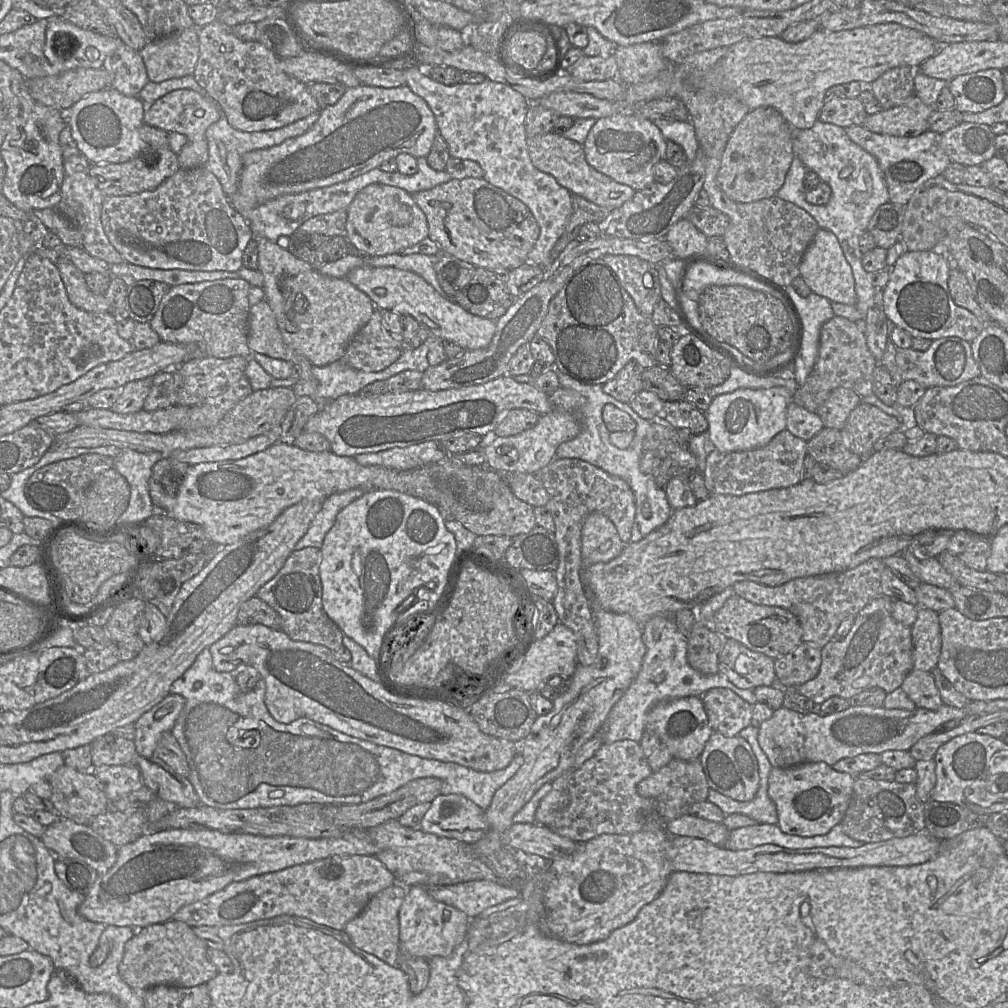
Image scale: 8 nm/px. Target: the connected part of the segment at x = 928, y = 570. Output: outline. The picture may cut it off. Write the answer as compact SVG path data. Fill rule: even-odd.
M905 550L901 555L921 583L938 586L947 590L958 584L943 568L938 558L916 558L912 551Z

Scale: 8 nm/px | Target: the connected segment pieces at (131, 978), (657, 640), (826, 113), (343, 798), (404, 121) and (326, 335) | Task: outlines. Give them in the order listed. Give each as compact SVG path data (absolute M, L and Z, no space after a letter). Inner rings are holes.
M170 919L135 929L138 931L126 942L118 966L120 977L131 988L147 990L157 985L195 987L207 983L219 973L208 958L207 946L186 923Z
M656 615L642 623L642 638L646 646L641 669L624 695L611 709L604 722L600 736L603 744L621 740L639 743L646 729L649 711L658 703L689 696L702 696L713 688L728 688L752 706L757 699L751 689L741 689L723 674L704 675L693 669L687 660L688 638L678 629L673 615Z
M832 97L825 101L819 113L819 120L843 128L859 126L868 114L859 98Z
M209 648L203 649L192 666L172 683L170 693L185 698L185 706L171 734L187 758L190 769L187 778L198 794L201 805L219 809L295 806L304 803L359 804L391 793L410 781L434 777L442 781L441 794L464 795L485 811L494 793L515 775L524 761L518 752L507 767L482 772L457 763L422 758L377 745L307 717L297 718L289 724L277 722L265 704L265 681L261 678L253 690L242 692L232 673L214 669Z
M362 84L347 88L336 104L320 110L318 120L304 134L270 148L245 153L238 191L230 196L230 202L234 209L248 220L248 215L254 208L269 200L285 194L298 194L348 181L380 167L382 163L395 159L401 153L410 154L415 158L426 158L437 133L435 116L428 104L407 85L384 88Z
M264 237L258 240L258 270L264 277L265 298L275 314L285 343L304 355L313 366L326 366L342 358L349 342L377 309L370 297L345 278L322 275L309 263L294 256L285 244Z

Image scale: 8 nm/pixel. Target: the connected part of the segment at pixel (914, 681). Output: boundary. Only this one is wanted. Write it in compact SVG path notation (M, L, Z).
M912 670L900 687L917 708L935 711L942 705L940 693L930 672Z

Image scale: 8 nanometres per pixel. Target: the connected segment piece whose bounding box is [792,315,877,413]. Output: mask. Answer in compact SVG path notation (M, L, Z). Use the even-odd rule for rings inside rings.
M835 315L821 328L816 363L805 383L794 392L792 402L816 413L830 392L838 387L852 389L860 397L874 394L873 372L876 366L877 361L867 346L865 333L859 330L855 322Z

